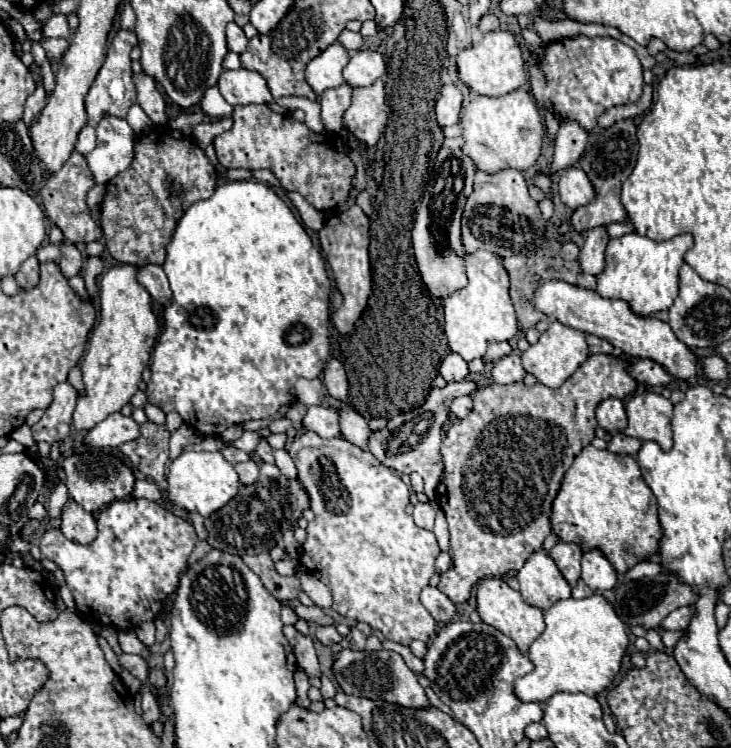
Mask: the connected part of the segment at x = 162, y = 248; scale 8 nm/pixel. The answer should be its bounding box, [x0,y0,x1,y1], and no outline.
[100,130,216,266]

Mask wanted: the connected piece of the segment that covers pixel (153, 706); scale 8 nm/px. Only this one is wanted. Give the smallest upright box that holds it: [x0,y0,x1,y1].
[142,688,160,724]

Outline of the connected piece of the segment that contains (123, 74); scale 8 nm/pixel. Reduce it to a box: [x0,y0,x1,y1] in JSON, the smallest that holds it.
[86,30,138,126]

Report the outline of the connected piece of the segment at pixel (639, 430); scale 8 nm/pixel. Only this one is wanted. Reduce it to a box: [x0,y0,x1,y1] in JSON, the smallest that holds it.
[624,392,672,452]

